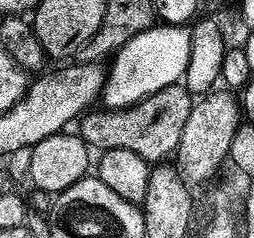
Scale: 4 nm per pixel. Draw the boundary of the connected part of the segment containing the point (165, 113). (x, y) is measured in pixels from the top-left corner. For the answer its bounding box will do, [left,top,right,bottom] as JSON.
[77,82,192,162]

